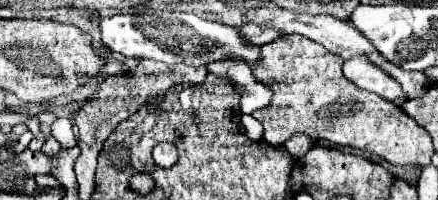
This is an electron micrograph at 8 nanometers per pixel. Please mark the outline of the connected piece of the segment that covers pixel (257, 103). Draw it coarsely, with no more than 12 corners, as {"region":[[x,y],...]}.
{"region":[[211,62],[207,70],[227,78],[241,94],[243,114],[271,102],[273,92],[255,80],[245,62]]}

